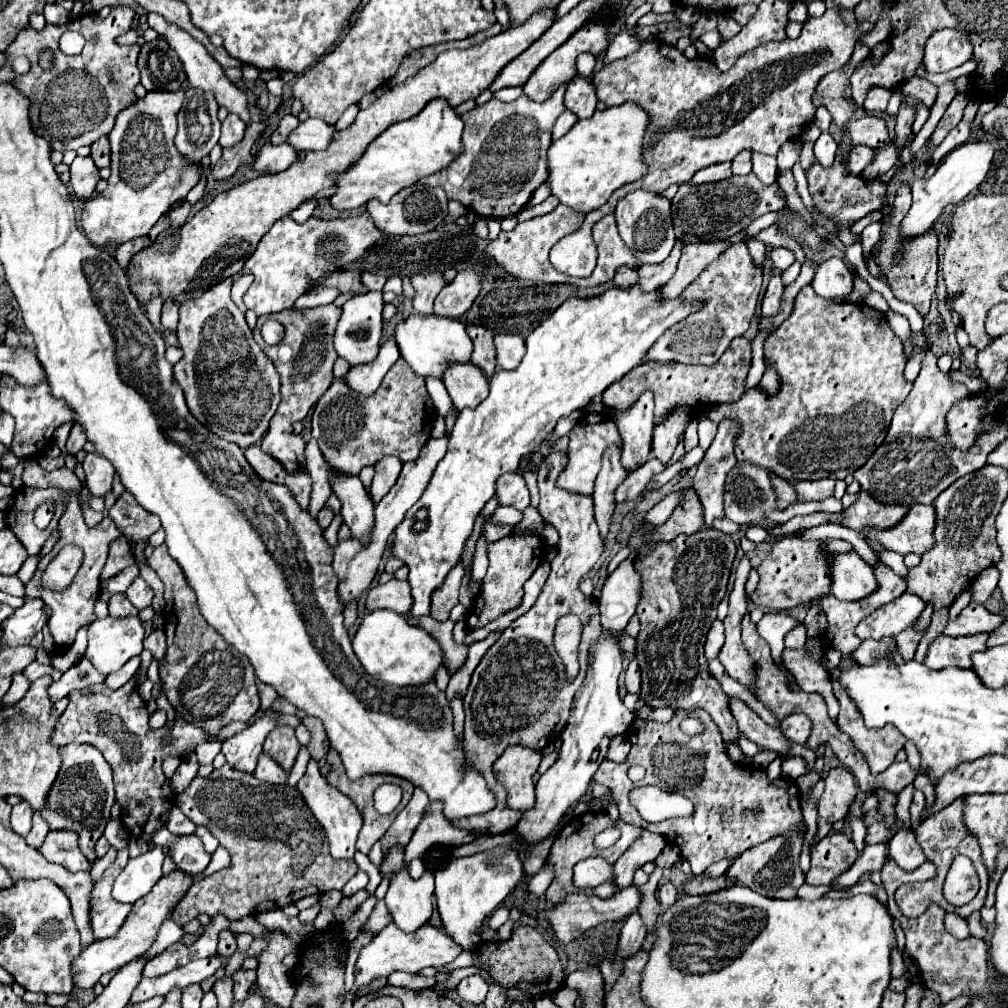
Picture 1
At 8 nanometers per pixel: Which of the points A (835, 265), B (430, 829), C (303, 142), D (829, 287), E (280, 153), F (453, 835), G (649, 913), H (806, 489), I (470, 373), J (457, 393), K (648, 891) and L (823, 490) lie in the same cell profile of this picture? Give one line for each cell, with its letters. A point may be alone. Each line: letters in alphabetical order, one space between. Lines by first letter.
A D
B F
C
E
G K
H L
I J

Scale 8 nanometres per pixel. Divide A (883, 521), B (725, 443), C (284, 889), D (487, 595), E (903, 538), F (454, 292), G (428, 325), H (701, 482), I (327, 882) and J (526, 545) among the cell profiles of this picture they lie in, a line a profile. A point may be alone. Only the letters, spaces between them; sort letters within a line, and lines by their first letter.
A
B H
C I
D J
E
F
G

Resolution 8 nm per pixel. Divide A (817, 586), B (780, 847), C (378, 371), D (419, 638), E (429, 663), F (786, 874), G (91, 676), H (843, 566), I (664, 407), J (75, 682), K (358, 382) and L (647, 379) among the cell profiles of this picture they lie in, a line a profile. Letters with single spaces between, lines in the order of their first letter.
A
B F
C K
D E
G J
H
I L

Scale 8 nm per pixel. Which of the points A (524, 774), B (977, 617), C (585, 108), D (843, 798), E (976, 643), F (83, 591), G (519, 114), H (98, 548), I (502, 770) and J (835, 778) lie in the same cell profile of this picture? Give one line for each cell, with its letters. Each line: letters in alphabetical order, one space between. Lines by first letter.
A I
B
C
D J
E
F H
G

